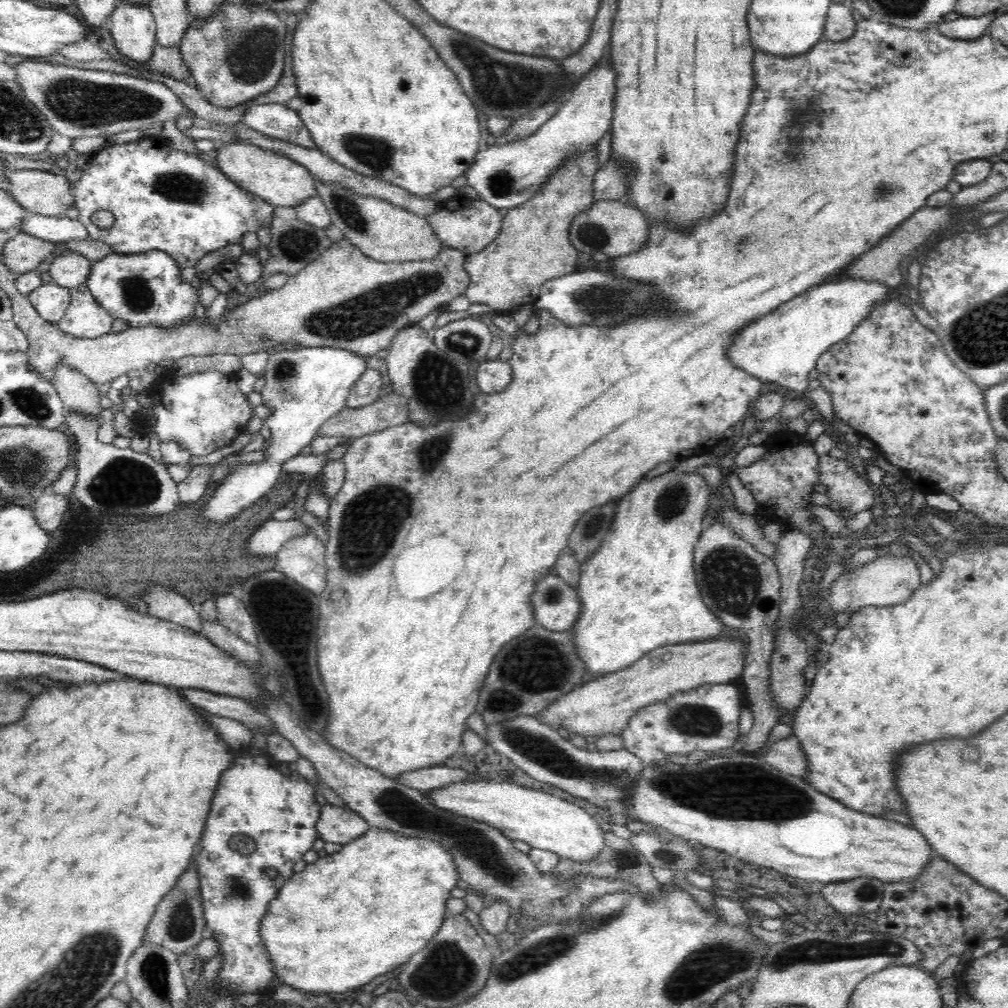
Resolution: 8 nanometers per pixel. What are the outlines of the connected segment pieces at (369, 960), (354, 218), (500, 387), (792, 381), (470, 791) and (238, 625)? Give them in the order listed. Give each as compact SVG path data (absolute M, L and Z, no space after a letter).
M369 828L361 837L343 845L340 851L320 857L317 861L308 863L303 871L294 873L293 877L282 886L277 898L274 898L274 902L270 904L270 914L262 922L262 941L265 942L270 956L274 956L275 974L278 975L278 979L282 979L282 982L291 987L310 993L332 994L346 992L350 988L358 988L363 985L374 985L372 982L376 982L376 976L386 974L386 972L398 968L400 964L408 963L410 956L424 949L434 939L447 916L446 902L451 897L450 890L458 887L460 882L462 880L460 880L458 866L454 863L454 856L440 842L420 836L410 837L410 835L386 828Z
M320 180L315 182L315 194L322 199L332 225L342 230L344 238L374 260L406 262L430 259L444 246L435 236L427 217L414 214L386 199L366 196L346 186Z
M502 359L484 360L477 365L475 390L492 394L503 391L511 381L511 366Z
M850 277L830 280L830 284L824 282L816 285L805 293L798 294L794 302L785 302L786 306L782 306L782 310L770 312L770 318L766 318L766 322L758 322L758 326L750 326L750 330L746 330L746 338L738 342L738 350L734 350L734 358L738 358L738 367L742 367L748 374L766 382L778 383L792 393L799 394L808 390L810 381L808 374L817 366L818 358L821 358L826 350L838 345L838 342L846 340L854 328L872 312L874 306L877 306L878 302L886 301L888 296L890 294L886 284L876 279L868 281L868 279Z
M510 780L453 782L424 793L438 809L457 814L458 817L485 822L512 841L526 842L531 848L555 852L562 858L588 862L605 847L605 832L600 829L597 816L560 797L523 787Z
M222 593L212 599L217 608L216 620L242 640L257 646L258 637L247 606L231 593Z

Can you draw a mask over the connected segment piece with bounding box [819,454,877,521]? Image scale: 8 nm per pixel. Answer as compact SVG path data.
M829 455L819 458L821 463L821 481L827 488L826 495L834 501L826 507L842 512L843 517L849 520L856 513L864 510L875 510L874 492L845 460L837 460Z

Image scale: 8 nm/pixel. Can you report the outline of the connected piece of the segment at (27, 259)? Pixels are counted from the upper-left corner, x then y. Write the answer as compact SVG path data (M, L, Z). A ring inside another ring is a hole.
M13 232L3 248L2 261L14 274L37 271L42 260L52 259L56 242L42 240L25 232Z

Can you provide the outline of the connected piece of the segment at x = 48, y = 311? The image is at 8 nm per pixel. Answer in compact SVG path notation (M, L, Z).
M52 283L41 284L27 295L38 314L49 323L57 324L71 302L69 288Z

